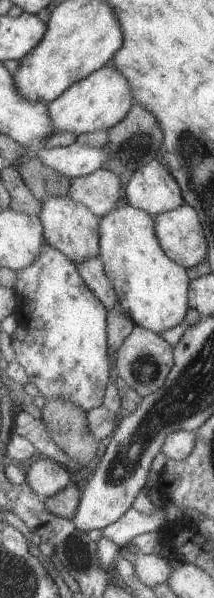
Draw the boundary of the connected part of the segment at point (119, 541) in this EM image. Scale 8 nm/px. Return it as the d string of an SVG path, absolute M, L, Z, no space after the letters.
M129 507L123 512L117 522L107 524L102 529L102 535L122 550L124 544L129 542L134 536L144 532L158 532L166 524L163 510L146 515L133 507Z

